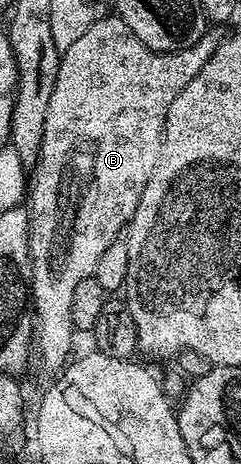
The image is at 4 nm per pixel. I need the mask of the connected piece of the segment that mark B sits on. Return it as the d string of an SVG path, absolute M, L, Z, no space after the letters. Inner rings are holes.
M97 17L96 22L61 53L58 80L50 96L50 108L46 108L40 159L30 174L30 201L26 209L32 253L32 345L35 361L40 361L48 370L59 371L69 361L72 318L74 322L74 303L81 289L79 286L95 275L98 256L102 256L102 252L121 237L122 231L131 222L138 200L158 164L166 112L170 112L174 96L178 96L178 92L182 92L182 88L198 76L202 64L210 60L222 41L222 34L216 31L219 29L212 28L190 48L159 54L146 48L146 44L142 44L142 40L126 28L122 19L111 17Z

